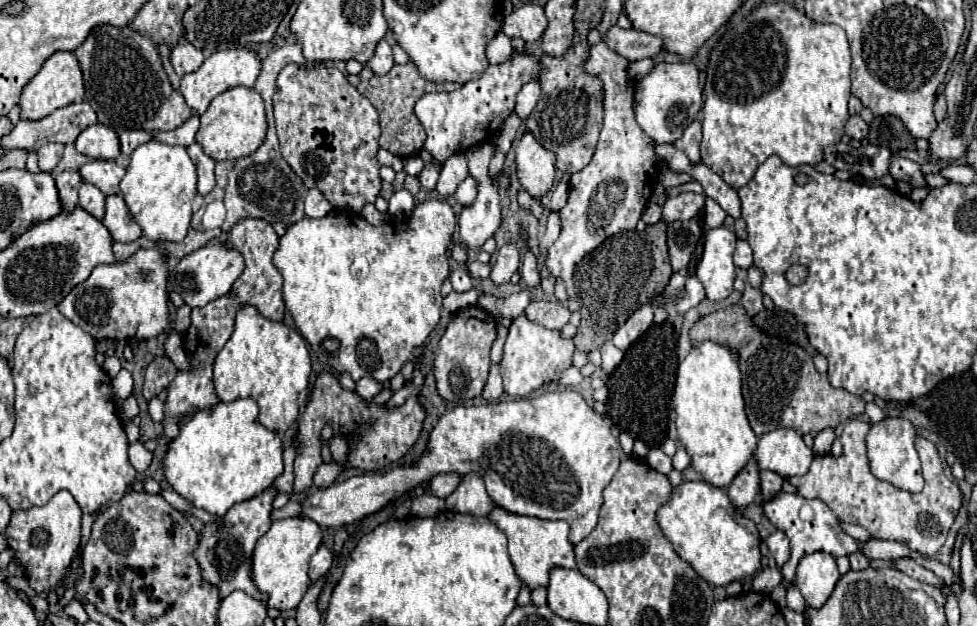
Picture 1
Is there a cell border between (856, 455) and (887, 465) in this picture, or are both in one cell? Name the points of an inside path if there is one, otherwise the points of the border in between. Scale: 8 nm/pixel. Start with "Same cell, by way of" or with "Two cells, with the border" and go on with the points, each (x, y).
Two cells, with the border (871, 424), (870, 432), (866, 437), (866, 445), (872, 473), (878, 479), (892, 483), (898, 489), (916, 493)

